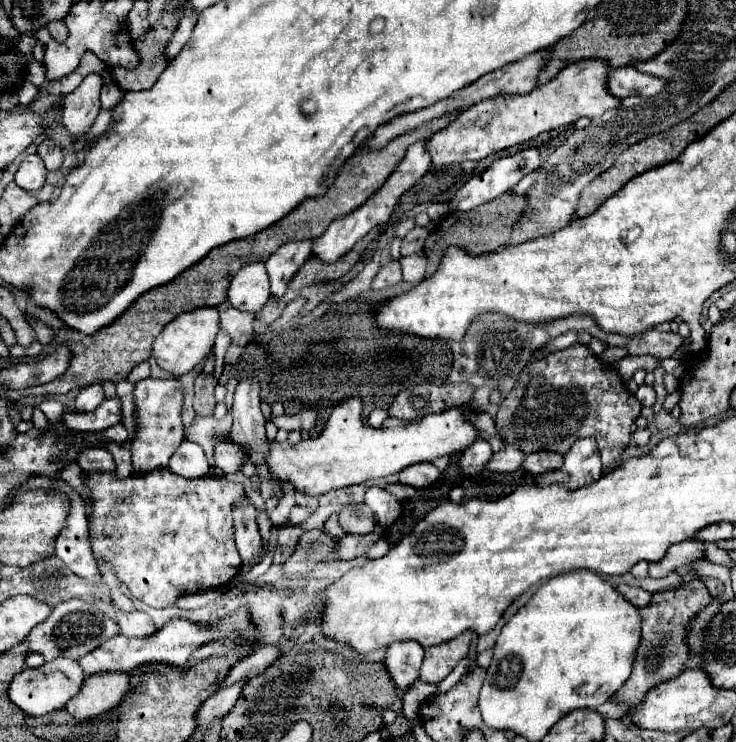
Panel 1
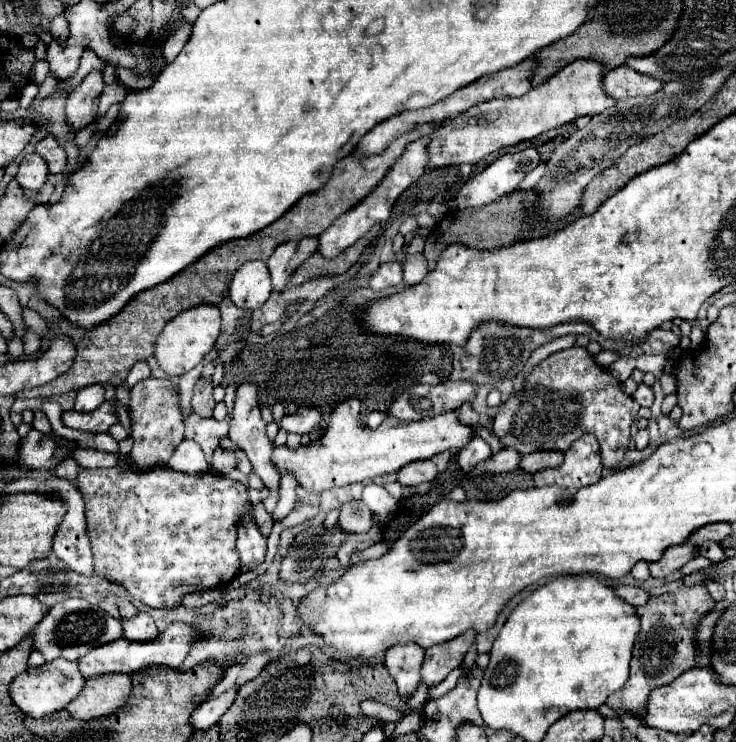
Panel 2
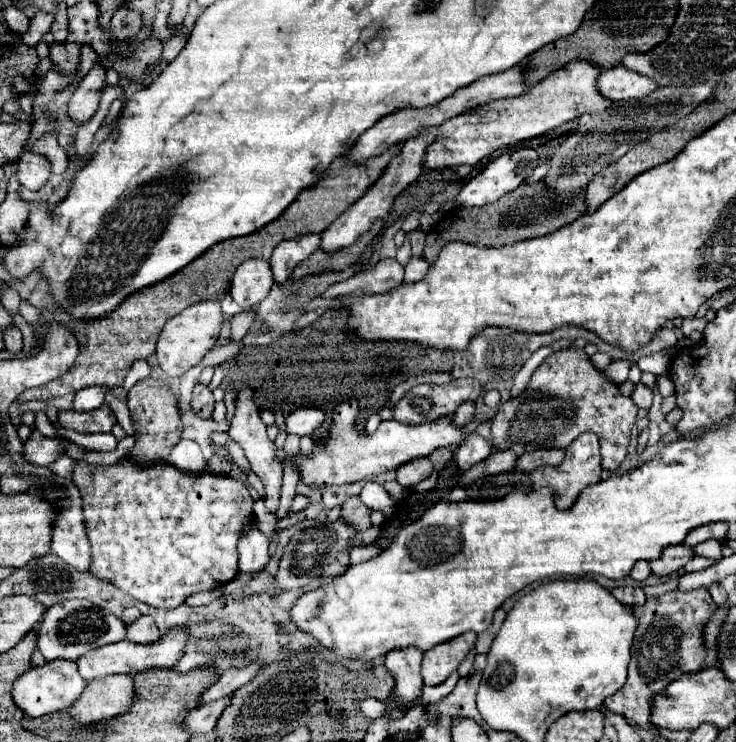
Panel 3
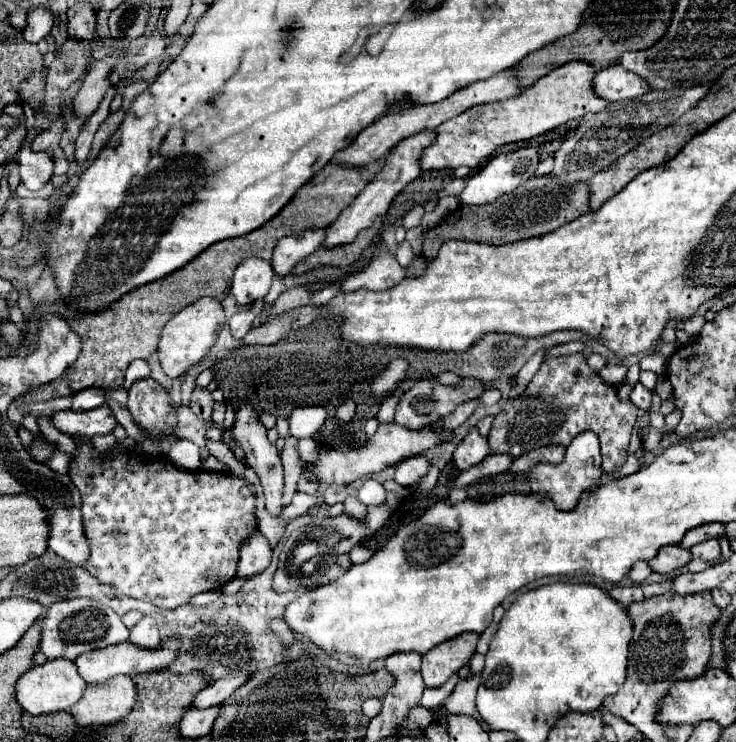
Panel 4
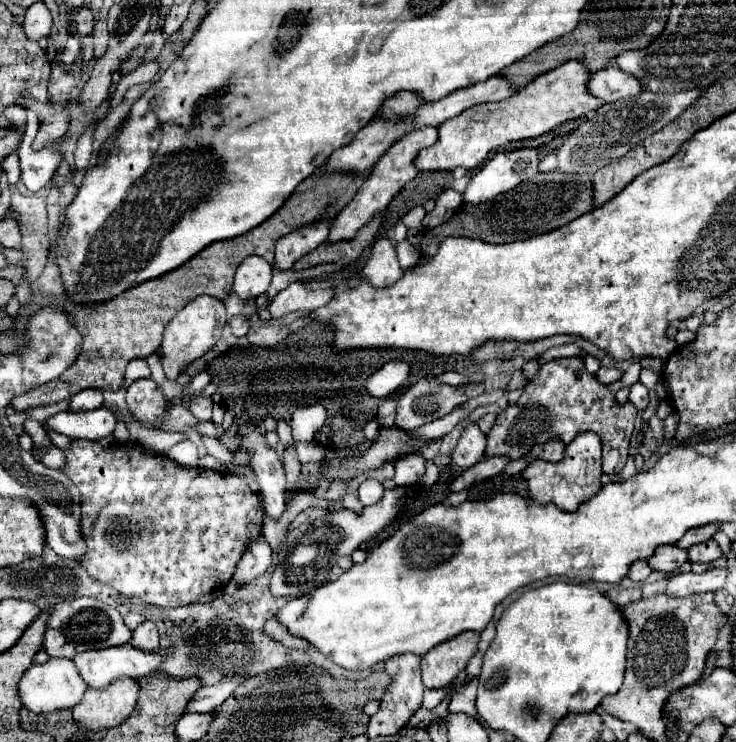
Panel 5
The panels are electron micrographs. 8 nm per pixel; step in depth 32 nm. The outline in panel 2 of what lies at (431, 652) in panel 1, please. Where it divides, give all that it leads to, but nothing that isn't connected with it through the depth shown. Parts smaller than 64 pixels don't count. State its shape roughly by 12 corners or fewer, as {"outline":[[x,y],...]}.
{"outline":[[476,632],[432,646],[424,656],[422,682],[440,684],[462,664]]}

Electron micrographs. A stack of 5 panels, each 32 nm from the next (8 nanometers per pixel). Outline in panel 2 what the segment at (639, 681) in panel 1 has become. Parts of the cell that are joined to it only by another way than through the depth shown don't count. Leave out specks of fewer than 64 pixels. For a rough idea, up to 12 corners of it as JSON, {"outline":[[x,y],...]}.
{"outline":[[706,586],[650,596],[630,678],[606,700],[644,722],[650,692],[696,668]]}

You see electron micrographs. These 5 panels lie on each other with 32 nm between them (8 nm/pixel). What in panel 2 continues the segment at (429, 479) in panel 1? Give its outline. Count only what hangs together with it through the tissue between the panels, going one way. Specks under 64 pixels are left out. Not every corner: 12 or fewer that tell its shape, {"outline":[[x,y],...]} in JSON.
{"outline":[[418,460],[398,472],[402,486],[436,478],[432,460]]}

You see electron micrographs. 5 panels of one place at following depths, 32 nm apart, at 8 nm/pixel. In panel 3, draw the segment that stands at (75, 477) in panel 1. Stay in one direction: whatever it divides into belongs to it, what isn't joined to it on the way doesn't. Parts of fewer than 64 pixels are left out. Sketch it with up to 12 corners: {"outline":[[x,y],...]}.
{"outline":[[66,454],[50,464],[56,474],[70,476],[74,460]]}

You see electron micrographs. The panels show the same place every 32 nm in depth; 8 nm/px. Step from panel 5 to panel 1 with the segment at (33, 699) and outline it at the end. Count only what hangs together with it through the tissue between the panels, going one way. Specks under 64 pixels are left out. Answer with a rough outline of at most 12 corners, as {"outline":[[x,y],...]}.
{"outline":[[76,660],[16,676],[8,696],[28,716],[64,708],[80,692]]}

